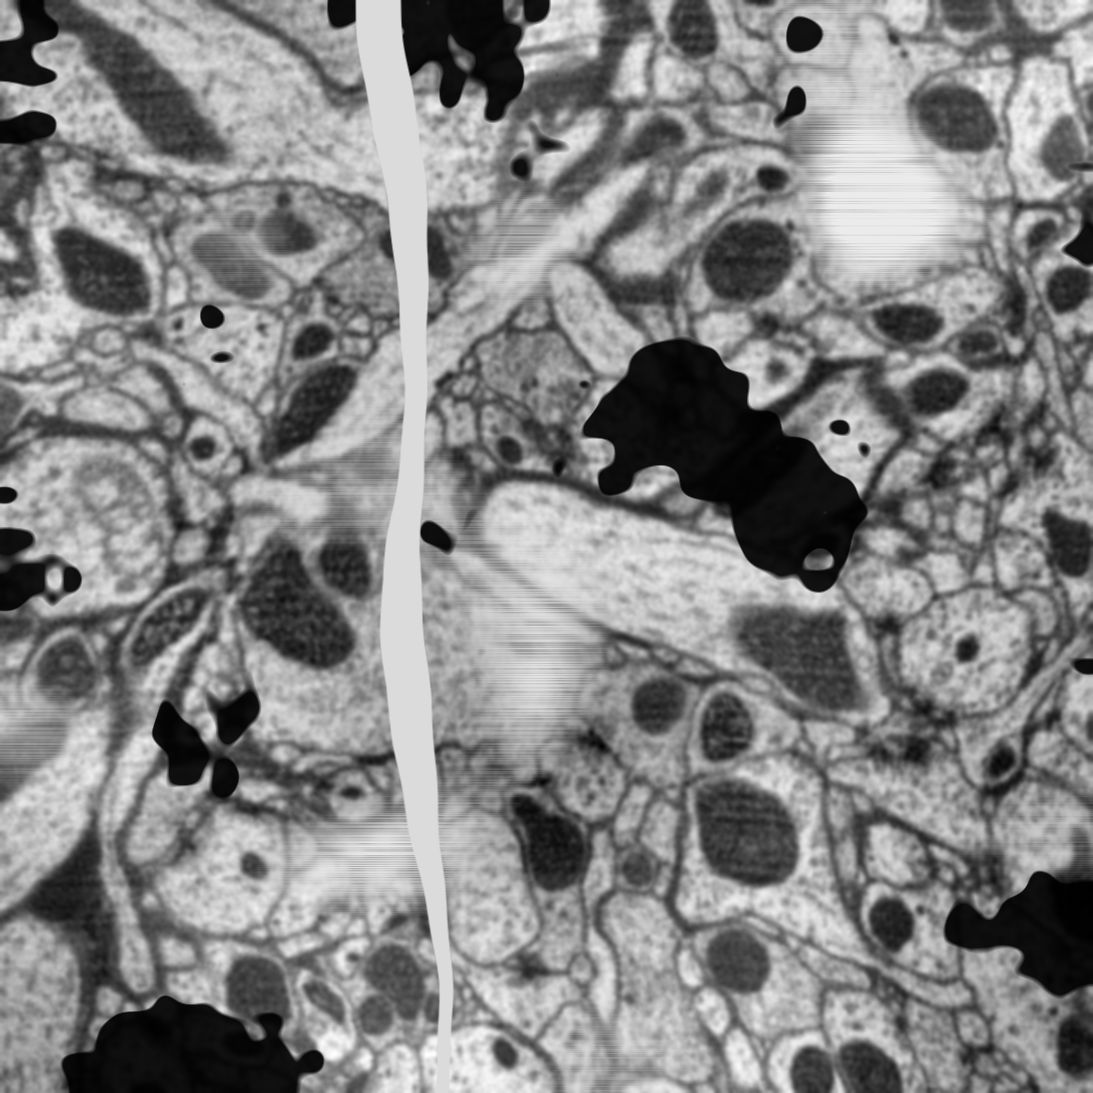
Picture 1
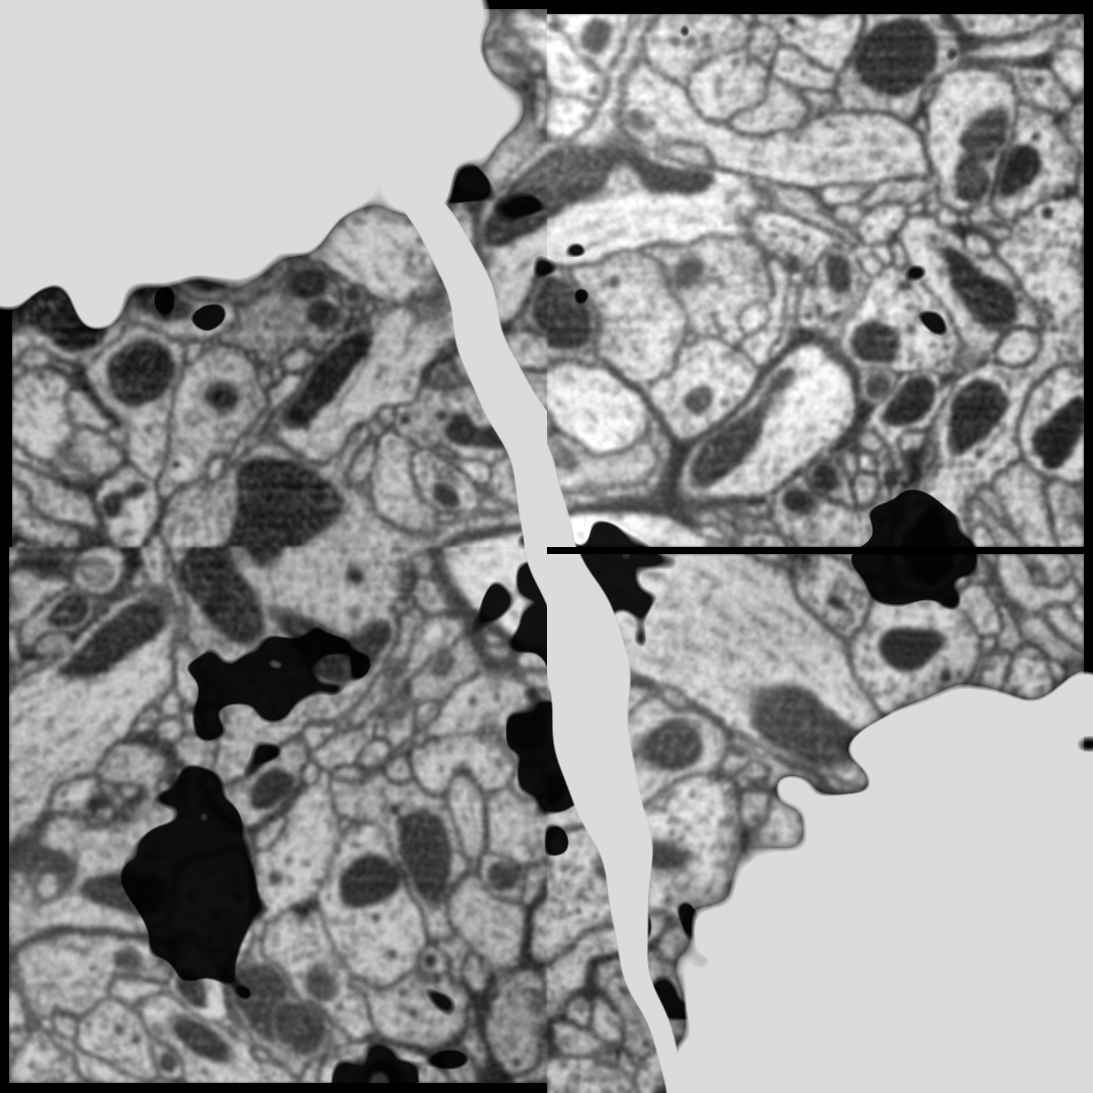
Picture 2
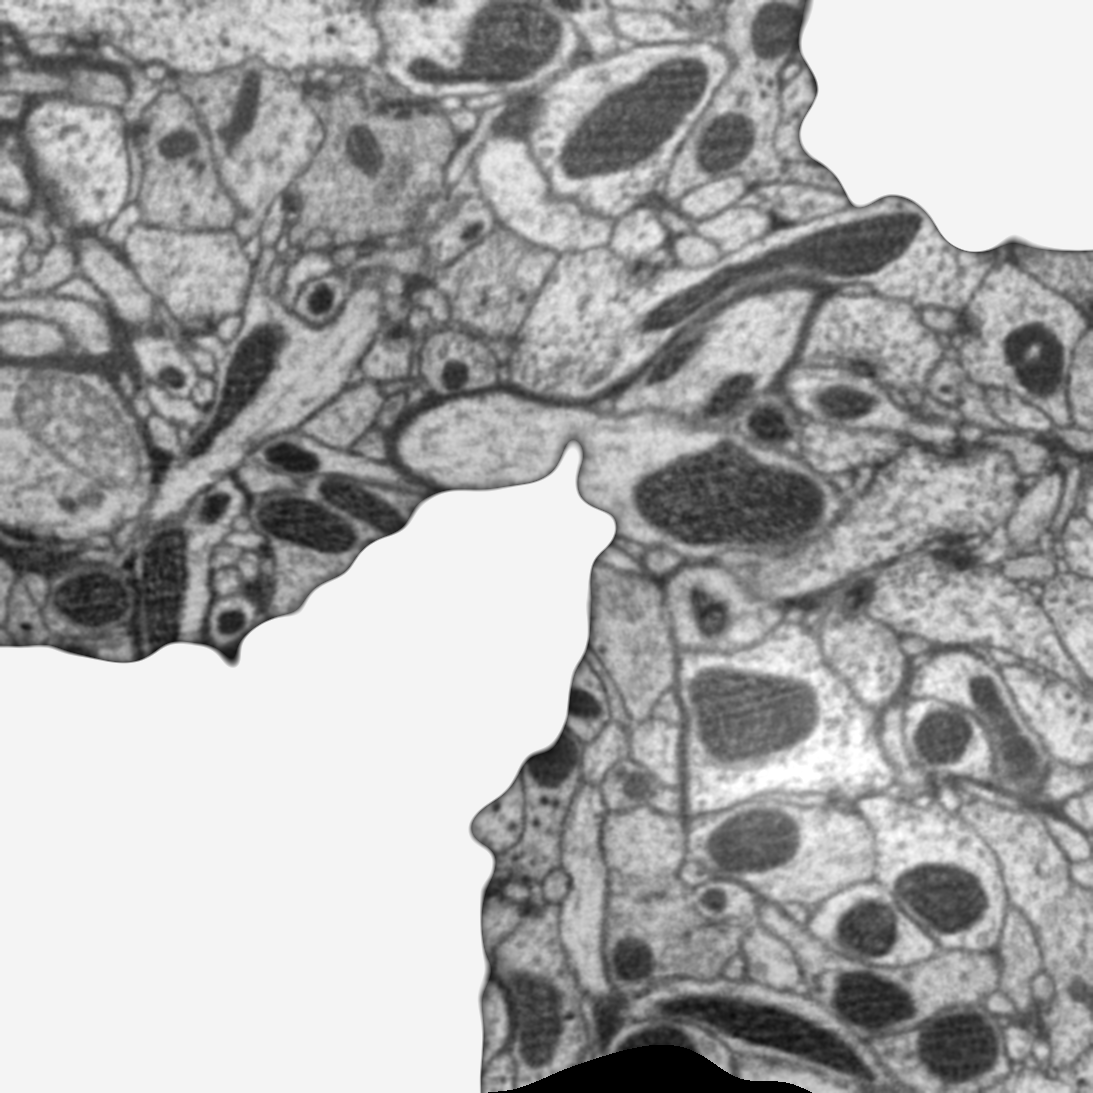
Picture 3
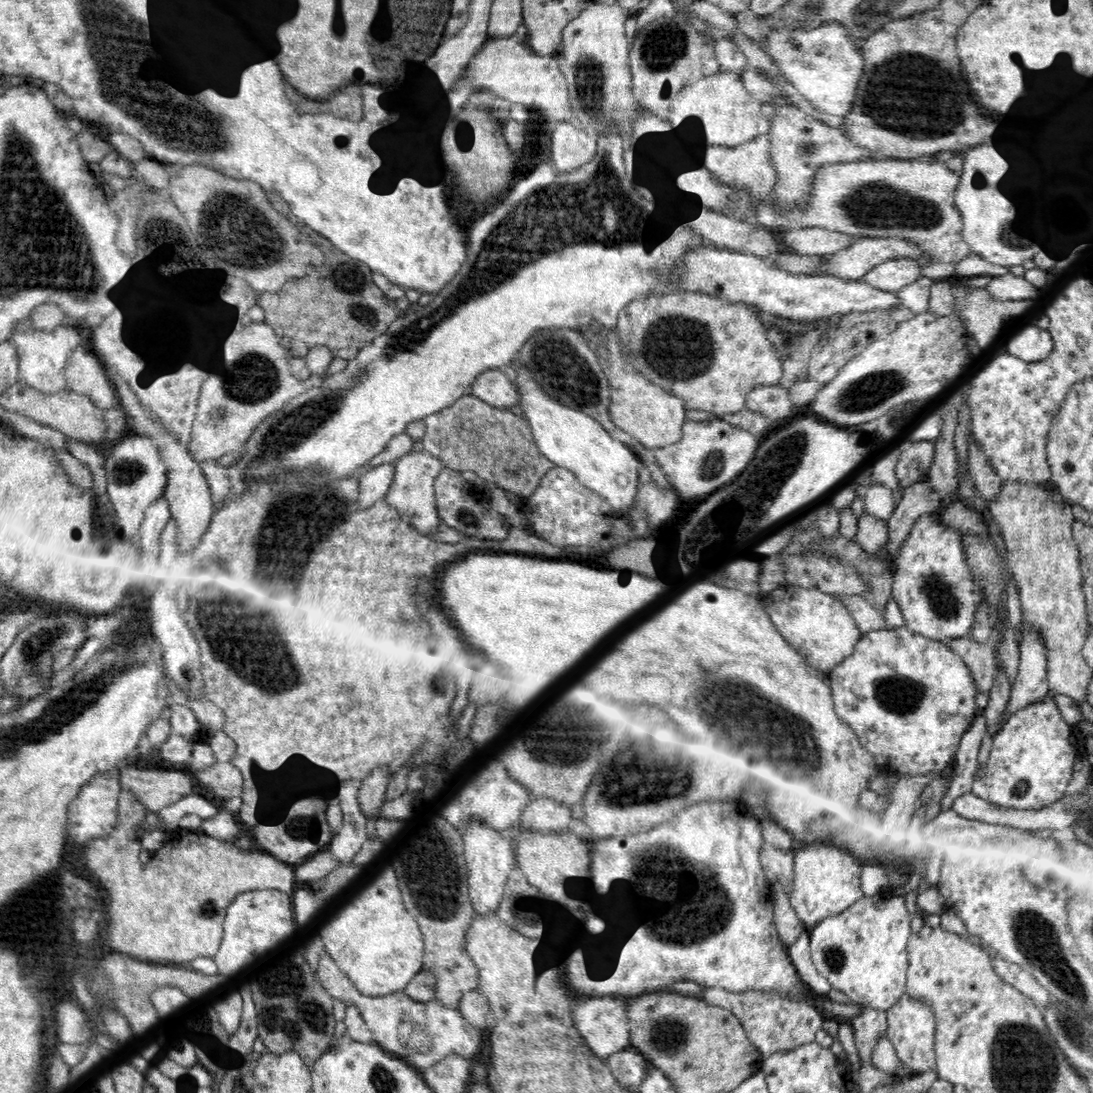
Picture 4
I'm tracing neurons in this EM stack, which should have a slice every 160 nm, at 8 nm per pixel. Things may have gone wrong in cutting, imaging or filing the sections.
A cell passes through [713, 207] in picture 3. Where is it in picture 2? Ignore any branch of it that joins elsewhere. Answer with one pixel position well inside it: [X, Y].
[643, 325]

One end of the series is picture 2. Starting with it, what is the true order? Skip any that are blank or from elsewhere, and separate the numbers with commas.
2, 4, 1, 3

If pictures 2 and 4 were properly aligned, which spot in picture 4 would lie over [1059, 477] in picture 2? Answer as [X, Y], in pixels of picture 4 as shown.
[1075, 489]

